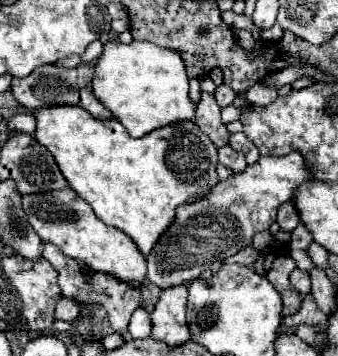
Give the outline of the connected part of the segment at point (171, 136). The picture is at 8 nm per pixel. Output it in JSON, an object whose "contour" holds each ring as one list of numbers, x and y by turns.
{"contour":[[82,107,40,109,34,115,38,121,34,137,38,137,38,141,50,149,68,185,92,205,94,213,106,225,124,231,138,245,144,257,150,255,162,233,166,233,172,221,176,221,176,209,202,199,220,181,216,175,218,149,208,139,208,135,198,129,196,123,170,125,170,129,158,129,158,133,148,133,146,137,134,139,118,119,98,121]]}

